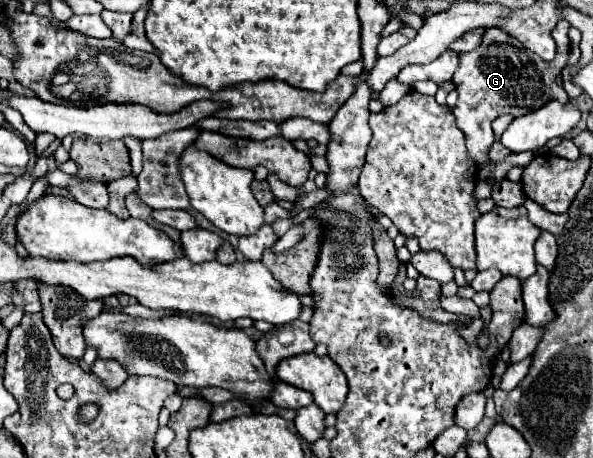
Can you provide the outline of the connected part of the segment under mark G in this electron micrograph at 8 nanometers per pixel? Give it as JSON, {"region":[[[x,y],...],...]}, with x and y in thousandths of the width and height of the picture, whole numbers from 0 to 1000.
{"region":[[[941,44],[931,70],[931,83],[938,87],[938,100],[941,100],[938,127],[931,135],[914,131],[911,122],[884,105],[874,83],[860,79],[857,70],[847,70],[843,61],[820,66],[813,96],[803,109],[776,118],[776,140],[762,175],[772,197],[772,227],[762,245],[769,253],[772,279],[786,293],[789,341],[806,362],[816,362],[826,354],[823,332],[830,310],[823,301],[823,275],[830,271],[833,258],[847,249],[884,253],[890,245],[914,236],[927,218],[941,218],[944,227],[958,223],[958,205],[951,201],[951,192],[938,183],[938,166],[954,144],[958,114],[961,114],[958,66],[961,66],[961,48]]]}

